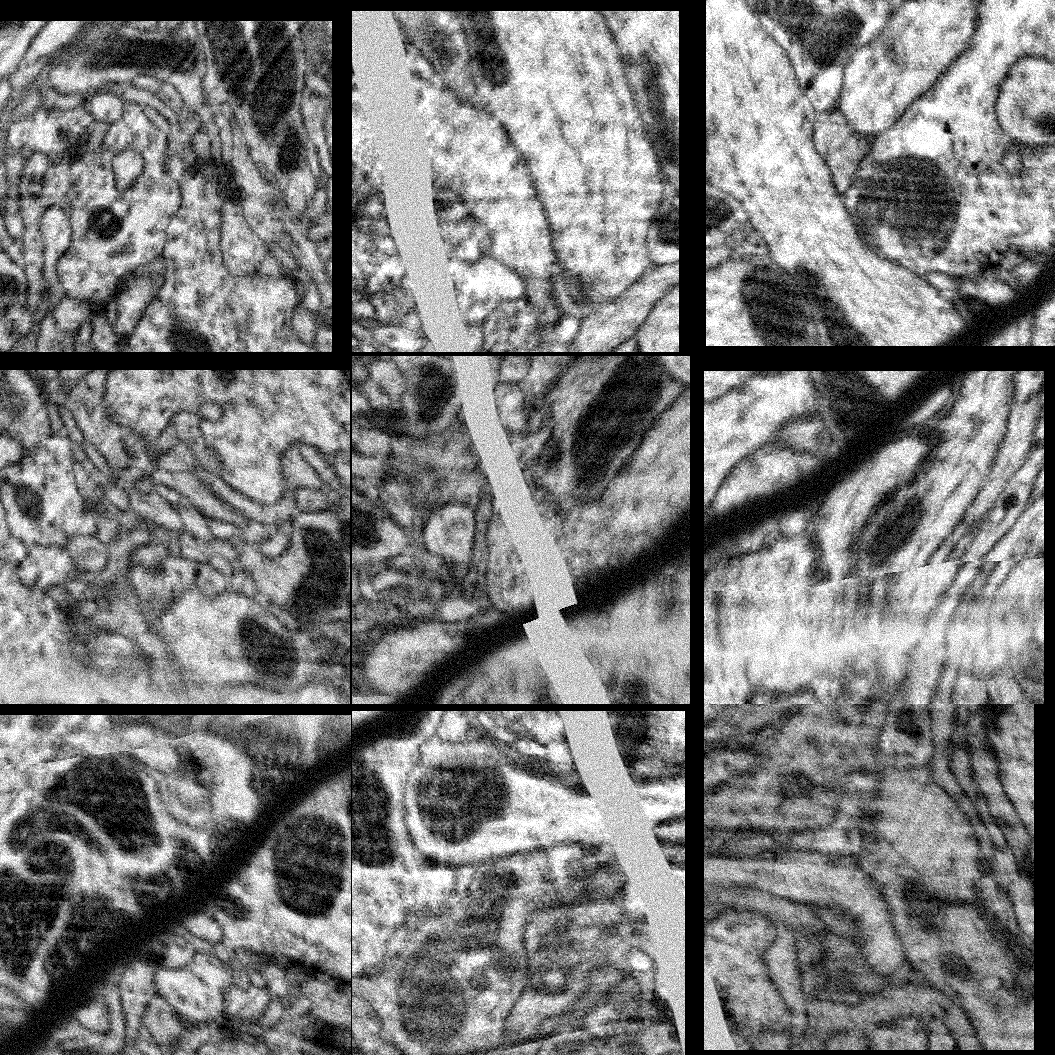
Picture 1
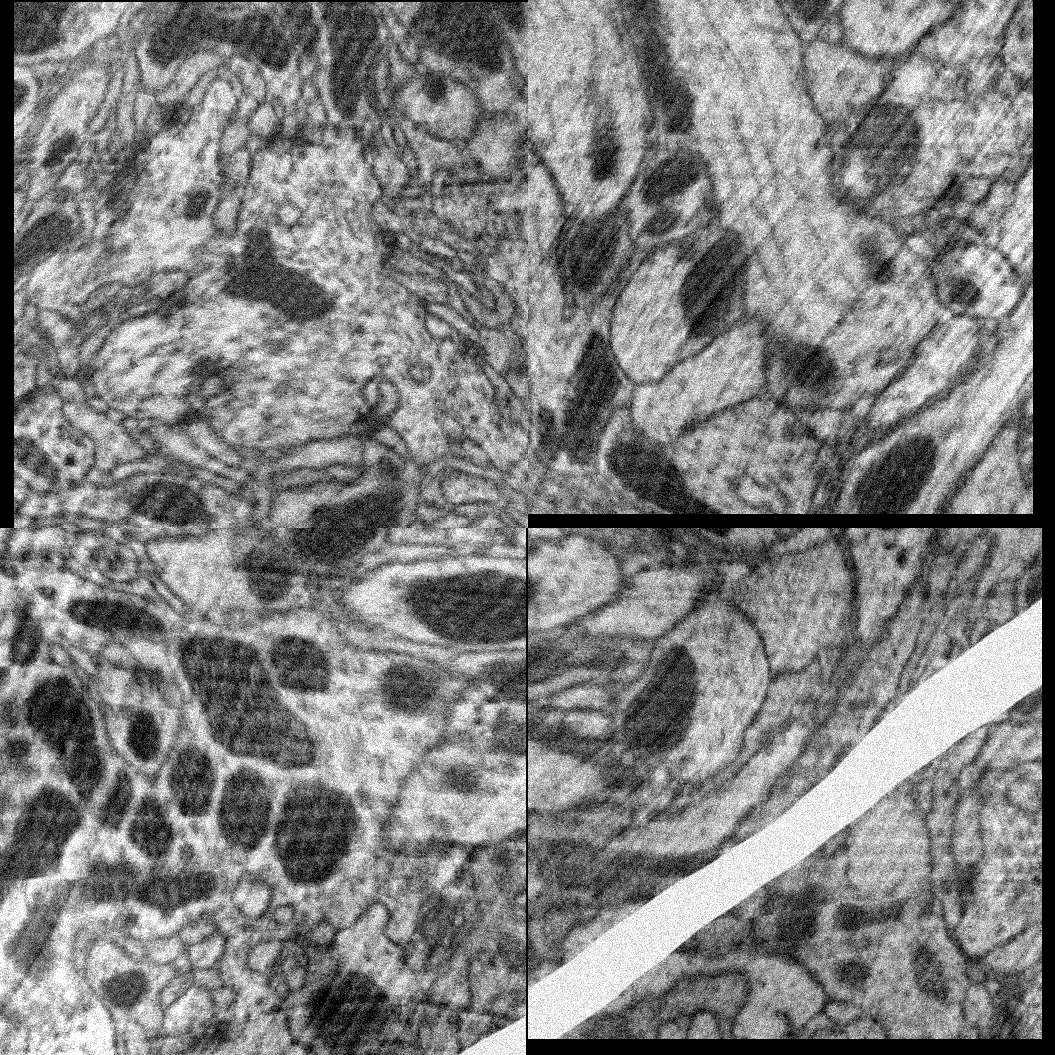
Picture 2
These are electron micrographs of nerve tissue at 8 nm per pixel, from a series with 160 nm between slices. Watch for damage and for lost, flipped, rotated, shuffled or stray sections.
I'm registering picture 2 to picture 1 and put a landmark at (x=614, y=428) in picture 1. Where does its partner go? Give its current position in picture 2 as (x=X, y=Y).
(x=588, y=417)

